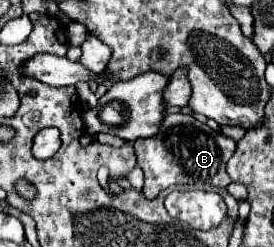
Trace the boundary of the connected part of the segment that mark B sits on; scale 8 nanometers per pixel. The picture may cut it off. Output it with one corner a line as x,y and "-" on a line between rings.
167,114
157,136
141,138
141,142
135,142
133,146
137,154
137,164
145,172
143,194
149,200
157,198
161,190
173,184
195,184
197,180
209,182
217,188
227,188
227,184
231,184
231,178
227,176
225,166
235,152
235,142
211,130
207,124
199,122
195,116

